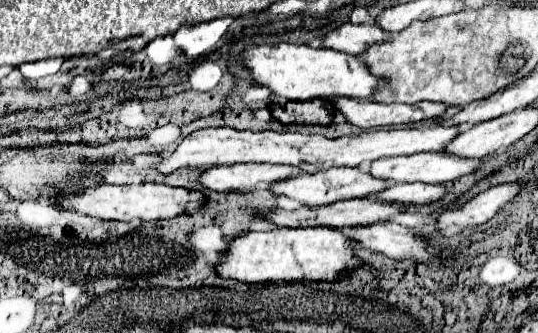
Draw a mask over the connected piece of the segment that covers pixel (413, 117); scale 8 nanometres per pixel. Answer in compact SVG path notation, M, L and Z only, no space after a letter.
M334 97L330 99L334 109L344 115L350 125L372 129L380 125L398 125L398 123L420 123L428 119L436 119L446 111L444 103L430 103L420 101L414 105L404 103L372 103L362 99L348 99L348 97Z

